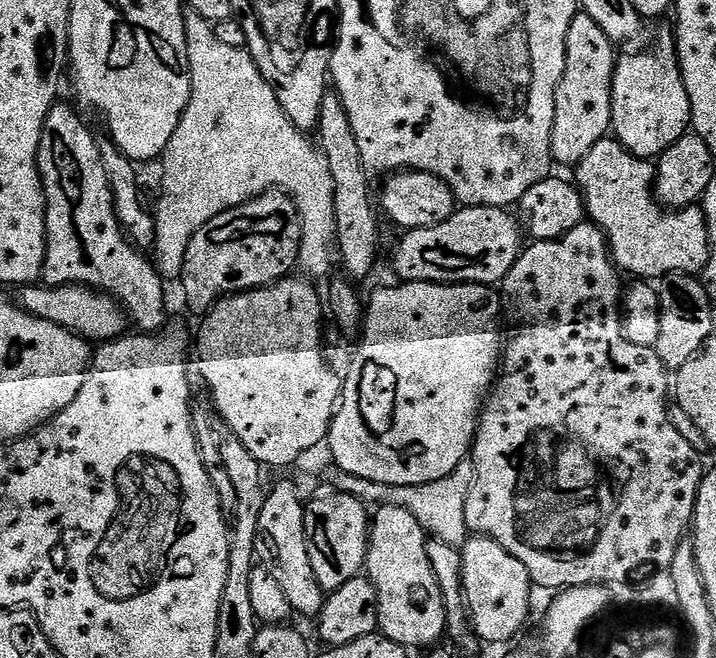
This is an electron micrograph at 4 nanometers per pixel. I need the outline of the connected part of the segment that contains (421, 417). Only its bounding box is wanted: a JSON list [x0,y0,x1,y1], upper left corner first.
[326,266,502,489]

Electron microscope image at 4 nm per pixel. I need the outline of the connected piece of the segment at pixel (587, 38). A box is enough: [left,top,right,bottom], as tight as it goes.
[551,11,617,162]

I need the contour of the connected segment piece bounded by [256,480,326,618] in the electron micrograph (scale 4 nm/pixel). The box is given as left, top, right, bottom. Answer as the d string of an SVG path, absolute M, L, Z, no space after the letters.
M284 480L273 488L271 485L266 502L262 506L262 518L258 518L256 555L259 563L268 568L270 574L274 574L276 581L282 586L293 613L301 612L304 616L316 618L324 607L326 596L310 566L308 539L304 529L305 511L305 501L300 501L300 496L290 481Z

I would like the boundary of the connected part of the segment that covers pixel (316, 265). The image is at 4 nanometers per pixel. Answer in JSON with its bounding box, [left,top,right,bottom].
[154,10,336,285]

